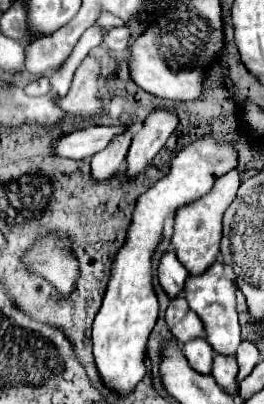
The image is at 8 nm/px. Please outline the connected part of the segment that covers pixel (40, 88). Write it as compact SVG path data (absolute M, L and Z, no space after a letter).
M41 77L33 83L29 83L29 89L27 89L27 95L31 97L41 97L41 95L47 95L51 91L51 85L49 85L49 79L47 77Z

